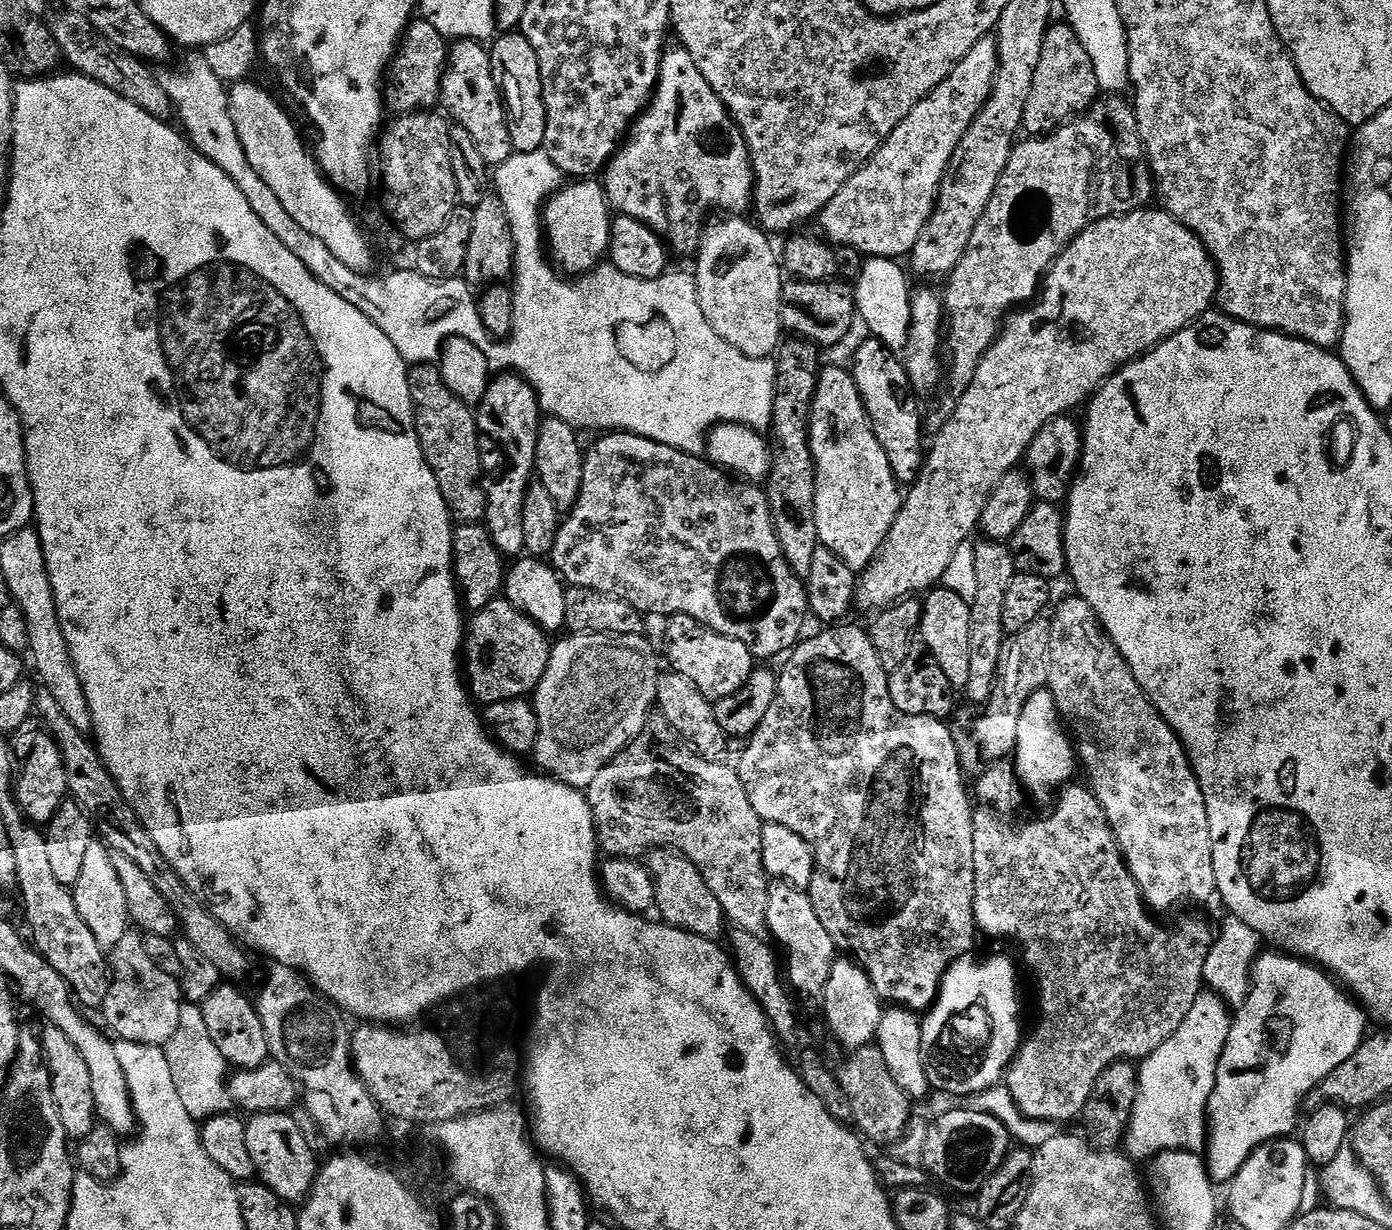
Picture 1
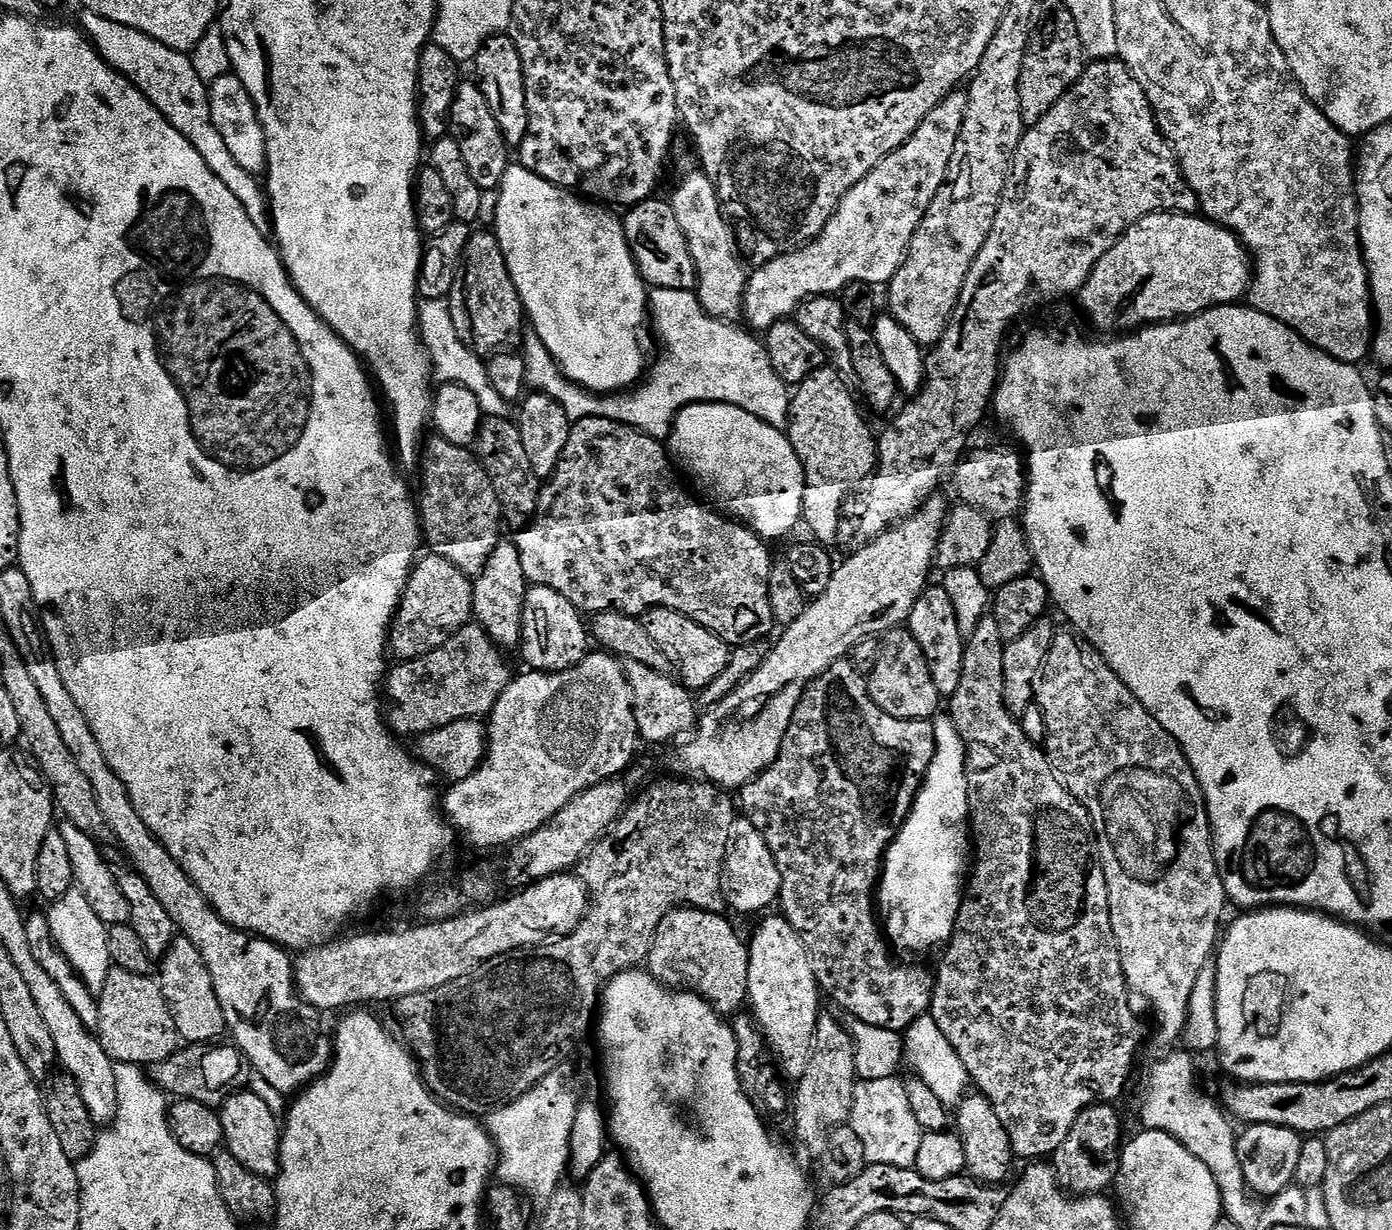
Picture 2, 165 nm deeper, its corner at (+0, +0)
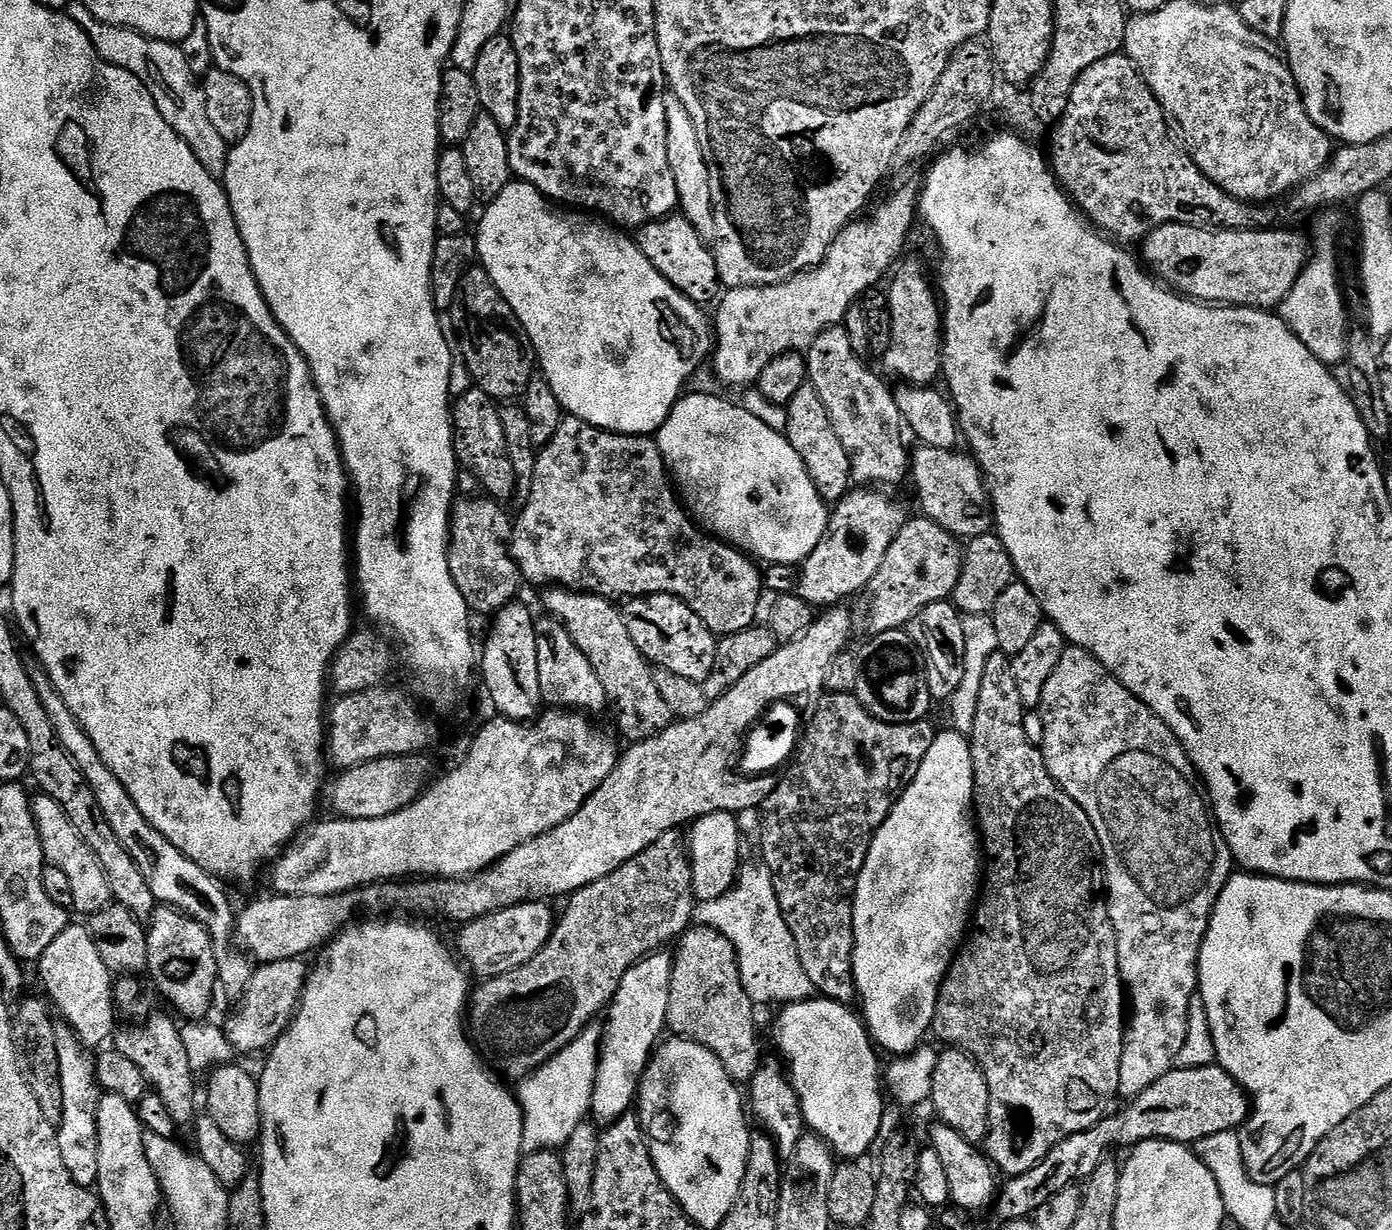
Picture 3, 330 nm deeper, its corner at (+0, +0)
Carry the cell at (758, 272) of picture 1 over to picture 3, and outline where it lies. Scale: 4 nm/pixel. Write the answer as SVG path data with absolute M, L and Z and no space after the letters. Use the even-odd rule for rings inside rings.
M671 92L664 97L666 106L666 158L670 158L670 170L674 174L674 186L678 190L680 199L678 208L685 218L698 230L700 235L708 238L711 237L714 230L714 206L710 198L710 170L706 166L706 158L702 154L702 142L698 142L698 130L694 130L694 121L690 119L690 113L686 111L681 100Z

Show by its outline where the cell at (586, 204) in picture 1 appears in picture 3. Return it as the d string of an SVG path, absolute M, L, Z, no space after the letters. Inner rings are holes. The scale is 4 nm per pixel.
M513 179L504 187L502 194L498 194L490 201L490 206L480 220L480 229L475 230L474 237L479 267L484 268L486 274L490 274L490 278L494 282L494 286L498 286L502 298L506 298L506 302L510 302L510 310L514 310L518 322L522 322L532 343L532 351L536 354L539 371L549 384L550 390L554 392L554 397L558 398L563 411L567 415L577 416L579 420L590 426L603 428L606 432L621 432L631 436L646 436L659 432L660 427L666 422L670 410L685 391L684 383L695 374L696 367L703 360L705 363L713 351L714 332L710 327L709 317L708 320L704 317L705 309L690 298L683 296L666 278L662 278L662 274L658 274L658 270L654 270L654 266L650 266L650 258L646 258L646 254L642 254L642 250L636 245L635 239L631 235L625 234L591 215L581 214L576 210L565 210L563 207L557 206L524 180Z

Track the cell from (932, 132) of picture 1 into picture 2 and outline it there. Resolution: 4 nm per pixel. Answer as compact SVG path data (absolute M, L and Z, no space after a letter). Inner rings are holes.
M964 90L951 92L944 101L914 130L912 137L898 150L894 150L862 182L858 182L845 194L836 208L836 213L826 222L826 226L816 239L794 252L774 258L770 262L759 265L751 273L748 289L744 292L743 319L748 319L747 327L752 330L767 330L775 326L779 320L789 319L796 309L806 300L814 296L831 296L843 293L850 282L866 282L873 286L887 285L889 280L898 274L902 262L908 257L908 247L926 214L930 210L930 202L934 202L934 194L942 186L946 174L950 170L950 158L954 158L954 146L958 142L958 134L962 130L962 122L966 118L968 93Z

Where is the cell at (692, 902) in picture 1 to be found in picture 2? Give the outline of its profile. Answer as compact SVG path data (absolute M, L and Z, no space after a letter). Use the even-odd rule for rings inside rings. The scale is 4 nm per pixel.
M687 906L676 908L662 920L656 935L654 946L646 961L647 971L652 973L661 984L679 991L693 992L713 1005L723 1016L745 1007L748 999L750 978L749 945L736 933L736 928L727 920L727 915L718 912L703 912L701 908Z

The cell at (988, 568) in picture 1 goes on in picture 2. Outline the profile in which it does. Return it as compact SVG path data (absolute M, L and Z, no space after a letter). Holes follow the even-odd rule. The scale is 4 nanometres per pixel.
M995 615L984 616L978 624L978 630L967 637L964 649L962 682L950 698L950 715L962 734L964 749L968 751L968 807L970 809L970 836L974 841L974 867L966 884L966 895L960 905L956 919L956 930L947 945L948 953L940 964L940 973L935 973L932 989L930 1015L938 1022L938 1030L946 1034L946 1042L962 1058L968 1071L969 1081L978 1087L979 1095L994 1106L994 1114L1006 1126L1006 1134L1012 1143L1012 1151L1017 1157L1048 1158L1066 1142L1072 1127L1079 1116L1092 1105L1116 1102L1124 1092L1128 1079L1132 1076L1132 1067L1136 1064L1136 1055L1140 1052L1140 1043L1145 1043L1144 1024L1136 1017L1132 1009L1128 983L1124 980L1124 970L1120 961L1120 949L1112 938L1110 922L1110 898L1106 890L1104 859L1100 856L1100 840L1090 814L1070 794L1070 790L1056 776L1048 753L1037 741L1024 732L1024 725L1009 712L1004 697L1004 645L1002 630L998 630Z

